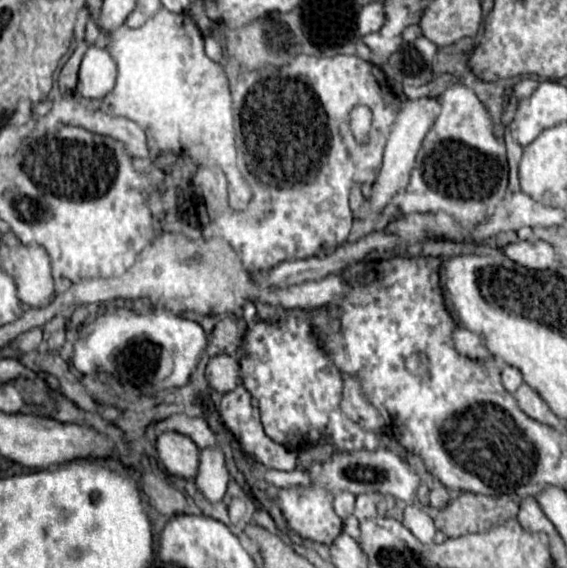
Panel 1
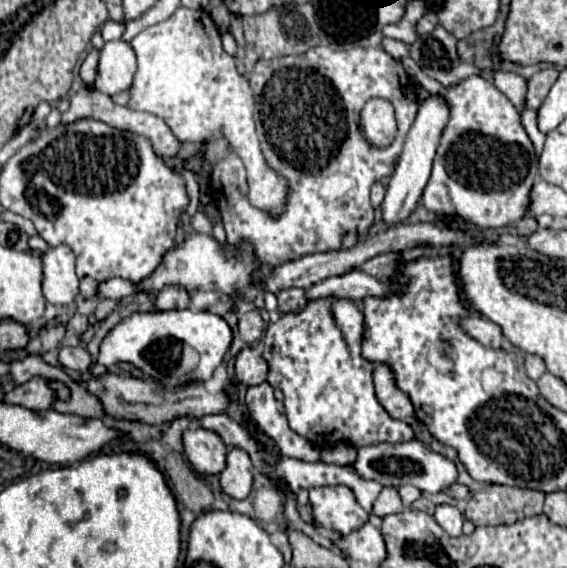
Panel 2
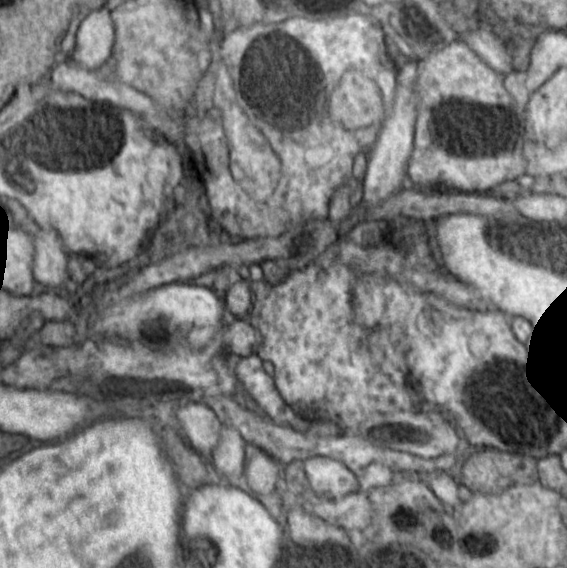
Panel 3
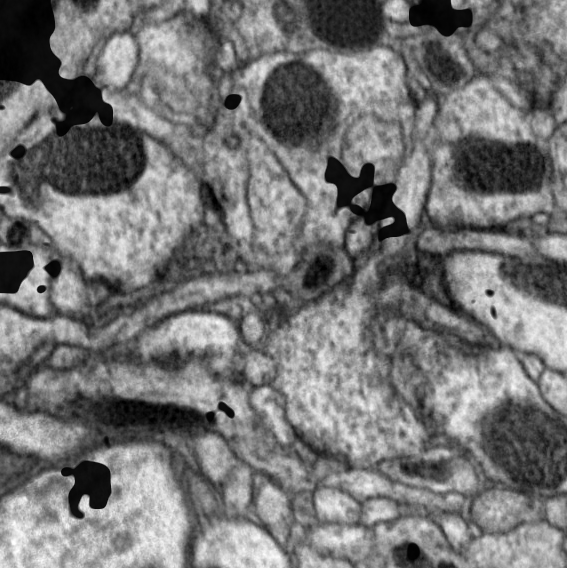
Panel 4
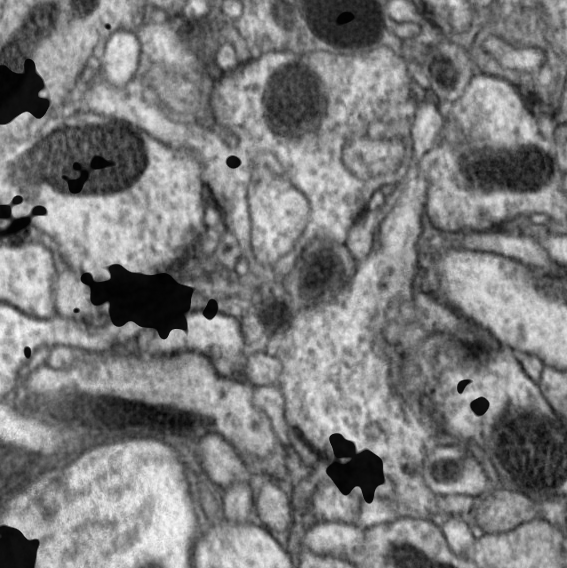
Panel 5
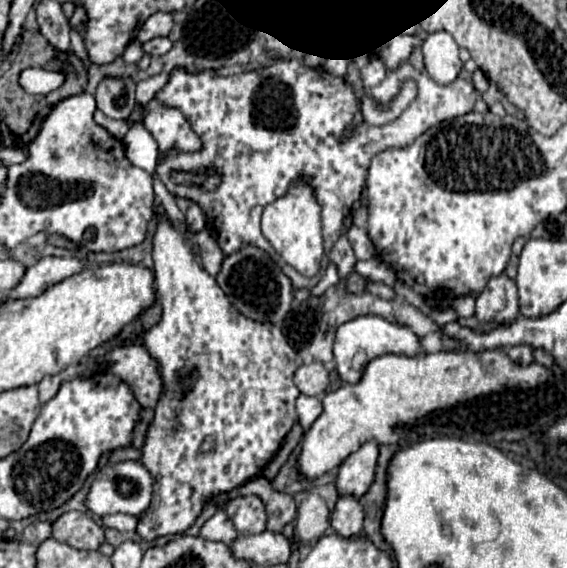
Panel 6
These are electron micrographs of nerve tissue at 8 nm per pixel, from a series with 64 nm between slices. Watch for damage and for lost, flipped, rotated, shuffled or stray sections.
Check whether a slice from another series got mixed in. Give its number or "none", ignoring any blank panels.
none

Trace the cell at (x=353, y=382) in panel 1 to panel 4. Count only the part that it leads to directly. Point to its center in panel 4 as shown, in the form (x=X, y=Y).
(x=410, y=381)

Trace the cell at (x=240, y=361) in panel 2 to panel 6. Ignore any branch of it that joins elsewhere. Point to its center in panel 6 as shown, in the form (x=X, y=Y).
(x=310, y=379)

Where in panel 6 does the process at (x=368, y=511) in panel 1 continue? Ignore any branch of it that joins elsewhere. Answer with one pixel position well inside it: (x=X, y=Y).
(x=219, y=528)

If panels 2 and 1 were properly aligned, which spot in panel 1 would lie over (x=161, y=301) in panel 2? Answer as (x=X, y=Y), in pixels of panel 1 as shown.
(x=139, y=306)

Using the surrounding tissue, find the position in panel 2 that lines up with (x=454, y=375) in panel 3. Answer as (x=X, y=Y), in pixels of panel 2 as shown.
(x=465, y=410)

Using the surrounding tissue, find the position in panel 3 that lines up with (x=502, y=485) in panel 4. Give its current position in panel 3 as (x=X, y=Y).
(x=494, y=448)

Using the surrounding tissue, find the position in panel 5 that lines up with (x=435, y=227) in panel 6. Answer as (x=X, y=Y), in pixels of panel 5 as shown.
(x=137, y=225)

